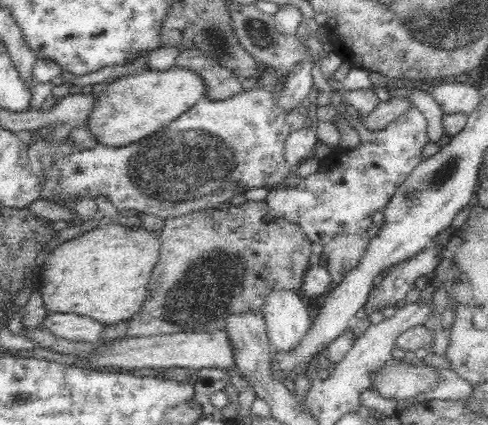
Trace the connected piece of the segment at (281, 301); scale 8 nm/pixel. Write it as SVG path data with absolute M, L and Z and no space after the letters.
M272 290L266 296L262 313L273 351L294 350L310 330L308 308L293 290Z

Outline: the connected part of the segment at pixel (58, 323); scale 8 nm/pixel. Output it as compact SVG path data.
M48 312L39 326L58 338L78 342L97 342L105 327L90 317L63 312Z

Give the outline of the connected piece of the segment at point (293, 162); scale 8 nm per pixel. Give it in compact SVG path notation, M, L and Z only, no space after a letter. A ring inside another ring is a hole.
M306 124L300 130L292 131L286 139L284 145L284 159L288 165L295 169L302 162L314 155L315 144L318 142L317 126L307 127Z

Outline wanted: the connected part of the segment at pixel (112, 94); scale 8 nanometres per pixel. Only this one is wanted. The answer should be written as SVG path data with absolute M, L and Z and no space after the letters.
M188 68L145 71L120 77L106 87L96 89L94 110L88 112L86 129L102 145L118 148L150 136L190 110L206 97L206 84Z

